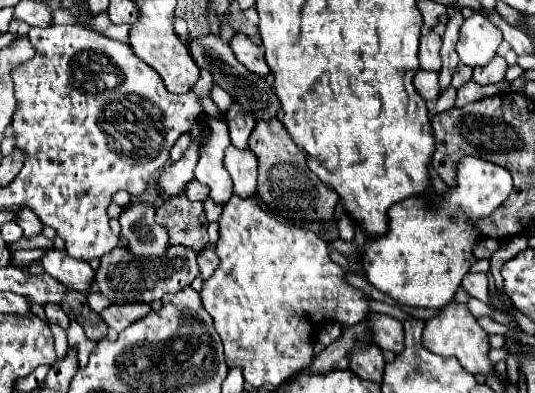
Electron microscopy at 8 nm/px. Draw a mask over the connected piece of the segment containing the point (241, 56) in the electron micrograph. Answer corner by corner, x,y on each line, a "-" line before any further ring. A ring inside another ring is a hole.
238,33
238,35
234,35
234,37
230,39
230,47
232,47
236,59
238,59
250,73
254,73
254,75
258,75
258,77
268,77
270,69
268,69
268,65
266,65
266,61
264,61
264,51
262,51
260,45
256,45
256,43
254,43
252,39
248,39
246,35

